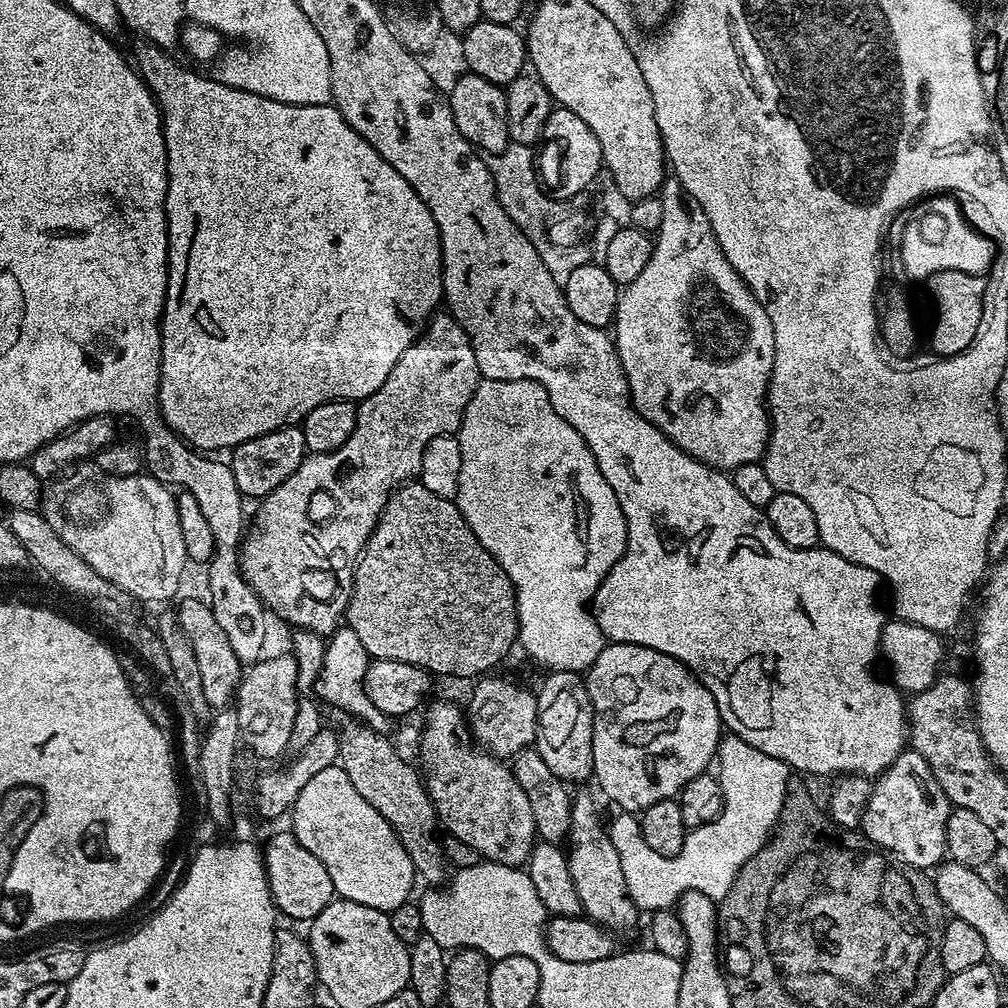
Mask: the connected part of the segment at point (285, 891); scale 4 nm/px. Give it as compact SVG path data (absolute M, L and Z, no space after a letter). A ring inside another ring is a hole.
M291 830L274 833L269 838L268 845L263 846L262 857L268 889L281 917L289 916L292 920L311 922L315 916L322 914L322 910L326 910L326 906L332 903L337 895L329 871L314 854L310 854L305 846L298 842Z

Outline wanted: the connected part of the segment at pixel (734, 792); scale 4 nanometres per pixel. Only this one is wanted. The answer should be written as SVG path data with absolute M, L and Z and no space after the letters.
M731 734L721 739L715 759L720 760L718 779L724 786L724 809L720 817L691 829L682 842L682 850L673 856L654 854L640 833L640 821L632 814L616 814L607 825L608 837L622 862L622 875L626 877L626 890L632 892L637 909L668 910L686 892L701 892L718 902L730 890L738 870L771 836L776 819L788 792L790 769L778 758L762 754L750 742Z

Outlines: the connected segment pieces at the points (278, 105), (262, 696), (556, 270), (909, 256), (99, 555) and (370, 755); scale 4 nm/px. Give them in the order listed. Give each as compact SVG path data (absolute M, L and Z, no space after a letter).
M140 38L137 41L132 52L130 51L130 56L134 61L136 71L144 80L144 85L151 90L156 105L160 107L160 119L164 122L164 141L168 159L168 189L164 203L166 222L168 223L168 296L164 300L164 315L159 319L160 413L166 426L193 449L204 454L216 454L219 453L216 452L219 448L231 450L250 438L270 434L279 428L299 425L306 418L306 414L310 414L310 410L314 410L314 406L322 406L331 400L351 400L353 402L365 400L367 396L378 390L378 386L382 386L382 382L386 382L386 378L390 378L390 370L394 370L398 358L402 358L402 354L406 354L406 350L414 343L416 337L420 335L422 329L439 309L436 307L441 307L444 299L444 254L440 251L440 231L434 222L434 214L430 214L426 202L422 202L422 198L416 193L414 186L410 186L410 182L406 182L406 178L402 178L402 174L398 174L398 170L394 170L394 166L390 166L390 162L386 162L386 158L382 158L382 154L378 154L378 150L374 150L374 146L370 142L366 142L366 138L362 138L362 134L353 130L350 122L346 122L346 118L337 110L335 104L331 102L327 104L274 102L274 98L266 98L262 94L253 92L243 92L234 86L226 86L222 82L218 82L211 75L199 76L198 73L183 68L174 57L170 56L172 54L169 51L161 48L152 40Z
M291 654L284 656L272 656L261 658L251 665L241 675L240 686L236 689L234 703L238 712L238 726L240 727L240 739L256 756L264 760L272 760L275 756L285 755L288 752L290 742L290 730L294 727L294 714L296 713L296 701L298 699L298 666L296 659Z
M509 143L506 150L489 155L486 163L492 175L492 181L496 184L496 197L502 210L506 210L506 214L510 214L510 218L522 230L522 234L530 238L534 250L538 250L538 258L542 258L546 270L550 270L550 278L554 278L554 282L563 286L566 278L570 278L570 274L578 270L578 266L589 263L590 256L583 248L583 243L564 247L553 242L549 236L548 224L546 219L544 220L543 210L540 209L544 204L546 192L538 175L537 153L527 144Z
M934 194L921 199L909 211L900 242L900 260L912 278L927 280L940 270L958 270L970 274L987 273L995 257L993 241L976 232L967 222L957 200L950 194Z
M80 462L71 470L57 475L43 489L42 492L42 515L50 524L58 538L62 540L74 552L83 558L86 563L94 568L114 586L118 586L133 601L136 600L168 600L180 588L180 575L184 572L184 564L189 563L186 554L186 546L182 546L182 526L178 526L178 510L176 509L176 496L173 489L166 484L160 484L156 477L151 474L137 474L134 476L107 476L94 462Z
M336 710L331 714L333 715L331 723L338 729L336 732L338 765L350 778L351 785L393 828L398 842L402 844L402 850L406 850L410 856L415 875L421 881L424 879L428 886L443 885L446 857L441 837L436 837L436 828L438 829L436 807L428 797L421 773L413 765L412 769L400 757L399 750L388 741L389 737L385 733L375 732L370 726L361 723L344 710Z

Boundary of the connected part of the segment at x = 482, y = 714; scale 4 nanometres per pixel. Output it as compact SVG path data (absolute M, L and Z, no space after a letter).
M488 674L475 681L476 689L466 707L466 724L476 735L477 745L483 746L497 758L517 756L523 748L536 742L536 723L540 712L536 709L537 693L504 676Z

